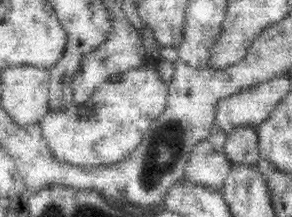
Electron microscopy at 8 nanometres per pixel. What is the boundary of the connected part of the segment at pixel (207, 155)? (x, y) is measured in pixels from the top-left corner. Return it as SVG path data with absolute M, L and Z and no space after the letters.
M208 140L194 145L183 168L183 175L189 180L217 190L224 185L231 172L224 154L216 151Z

